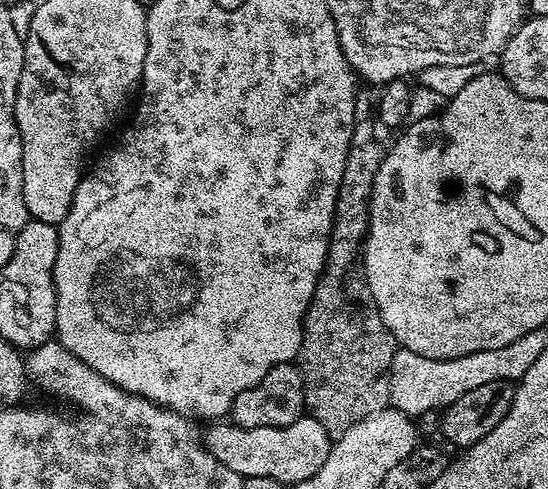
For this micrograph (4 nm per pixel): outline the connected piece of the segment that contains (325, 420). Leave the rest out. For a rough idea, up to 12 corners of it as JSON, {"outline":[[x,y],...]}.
{"outline":[[358,120],[295,358],[333,439],[390,408],[363,268],[382,156]]}

